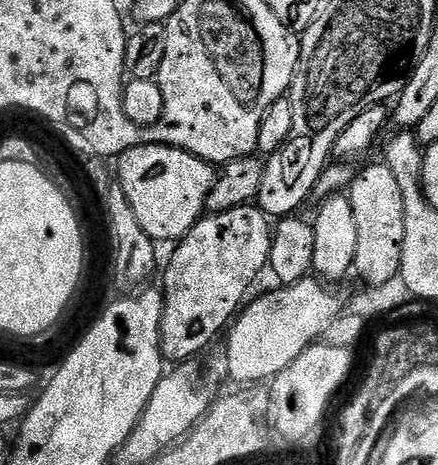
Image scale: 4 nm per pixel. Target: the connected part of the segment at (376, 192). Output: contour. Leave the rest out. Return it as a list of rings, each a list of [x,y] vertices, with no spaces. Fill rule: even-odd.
[[[385,164],[366,166],[355,173],[348,187],[348,197],[356,219],[354,270],[367,282],[367,287],[380,287],[402,272],[404,200],[400,197],[400,188]]]

